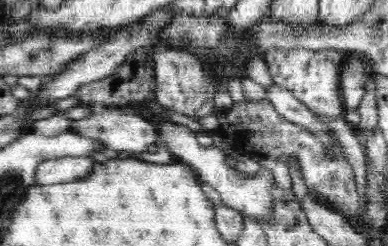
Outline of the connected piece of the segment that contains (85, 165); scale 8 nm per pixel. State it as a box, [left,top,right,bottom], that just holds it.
[34,156,95,185]

